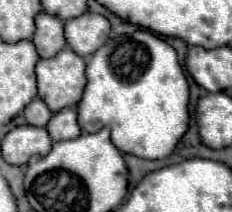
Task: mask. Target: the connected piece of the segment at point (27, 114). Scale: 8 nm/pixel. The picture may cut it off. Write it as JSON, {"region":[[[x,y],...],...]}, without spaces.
{"region":[[[34,98],[26,108],[24,108],[24,118],[32,126],[46,126],[48,120],[52,118],[52,110],[42,102],[42,98]]]}

